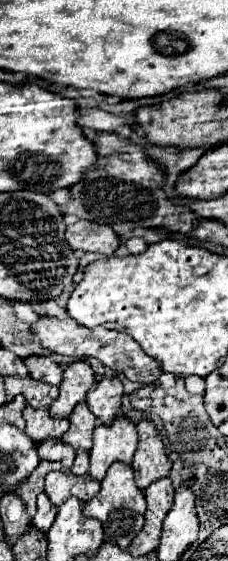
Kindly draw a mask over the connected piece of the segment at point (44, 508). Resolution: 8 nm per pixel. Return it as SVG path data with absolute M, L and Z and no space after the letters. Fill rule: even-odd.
M45 492L39 494L37 498L37 510L32 519L32 525L37 526L39 530L49 530L53 520L55 520L55 514L57 514L57 508L49 502L49 498Z

